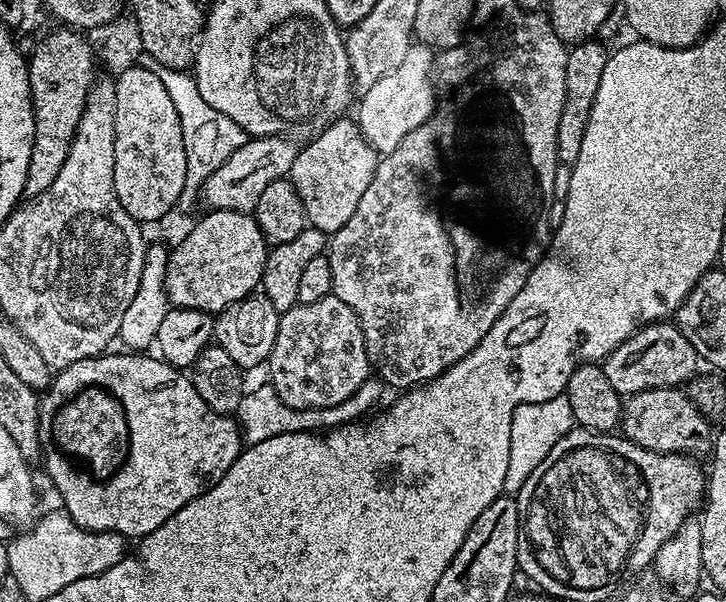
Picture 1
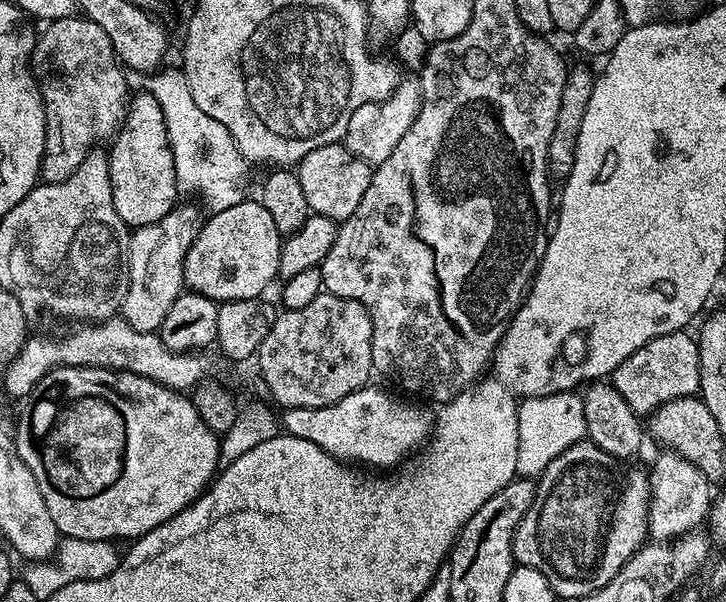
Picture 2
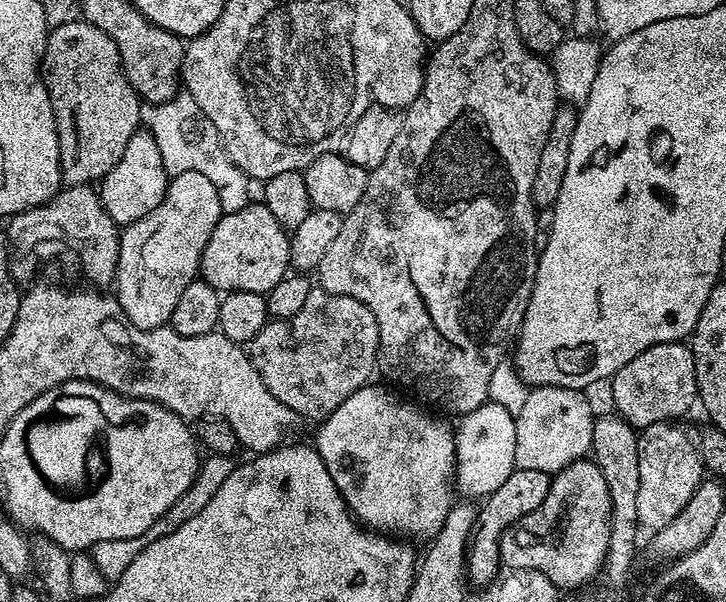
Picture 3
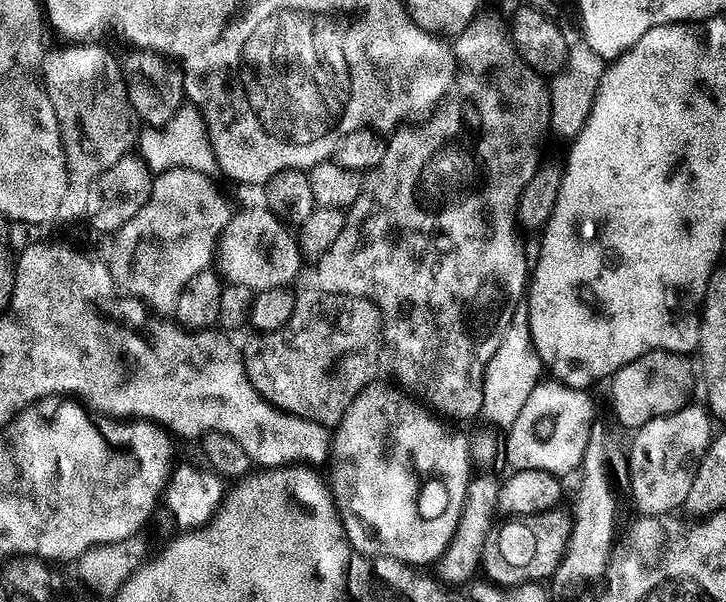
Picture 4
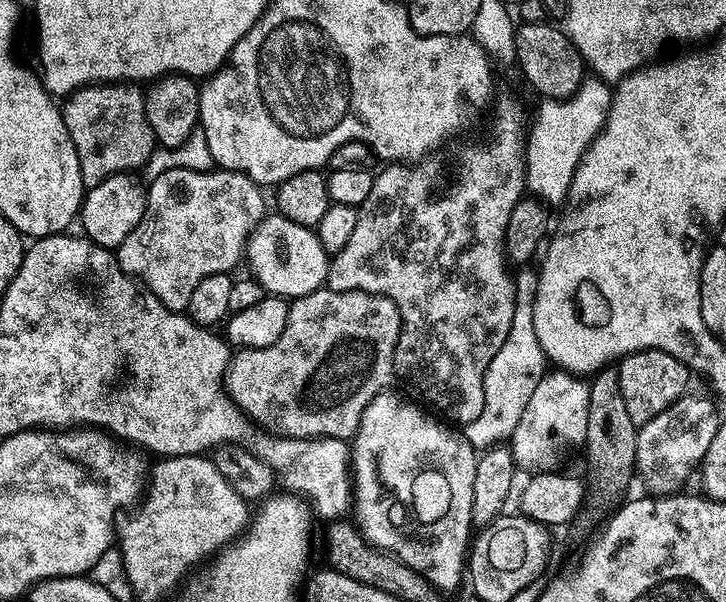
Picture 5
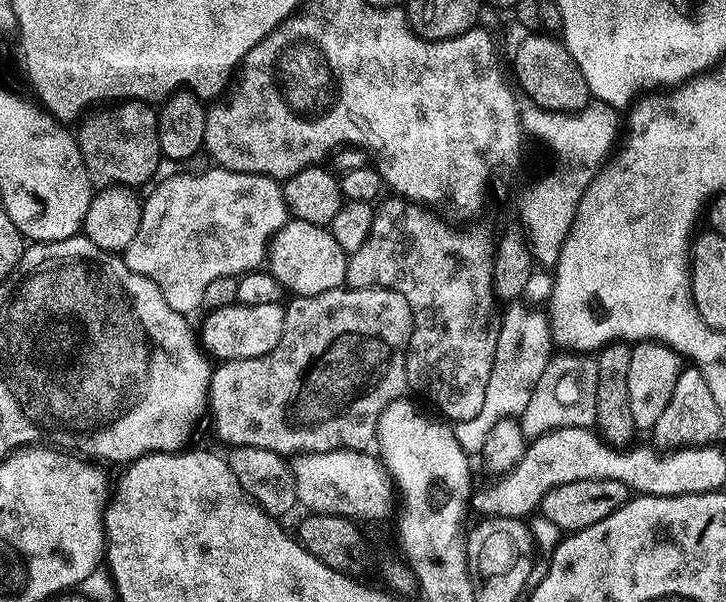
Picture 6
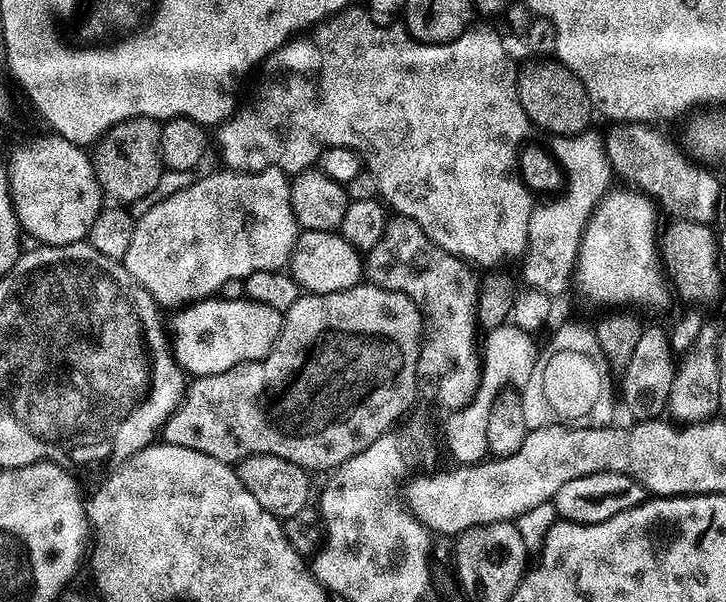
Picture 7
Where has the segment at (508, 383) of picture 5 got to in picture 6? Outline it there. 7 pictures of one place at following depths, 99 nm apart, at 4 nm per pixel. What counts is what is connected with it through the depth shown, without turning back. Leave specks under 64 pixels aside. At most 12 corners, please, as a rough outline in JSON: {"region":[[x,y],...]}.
{"region":[[511,303],[495,333],[486,402],[454,428],[469,454],[528,405],[554,360],[549,317]]}

